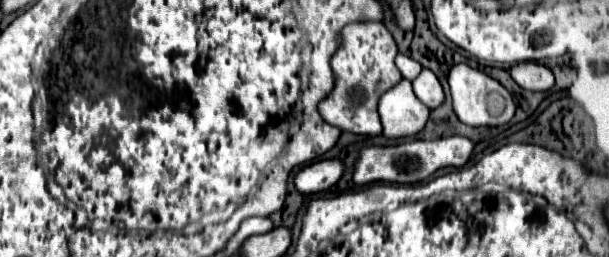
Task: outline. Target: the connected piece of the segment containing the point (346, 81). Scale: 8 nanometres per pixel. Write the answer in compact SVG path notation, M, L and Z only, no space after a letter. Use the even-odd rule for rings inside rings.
M358 22L348 24L340 34L340 50L332 58L332 70L336 74L336 88L332 94L320 102L318 110L322 118L346 132L378 136L382 134L382 124L378 116L380 96L400 82L402 74L394 60L398 56L398 46L392 34L380 22Z

